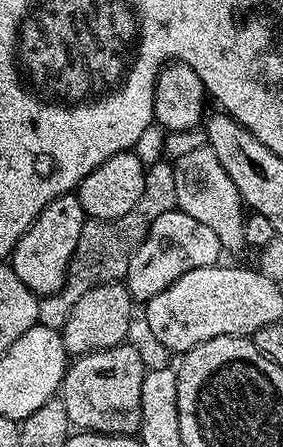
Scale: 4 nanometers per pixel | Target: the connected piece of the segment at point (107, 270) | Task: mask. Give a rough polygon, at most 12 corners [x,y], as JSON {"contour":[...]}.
{"contour":[[172,164],[145,170],[139,203],[86,220],[63,287],[38,300],[60,330],[91,287],[120,282],[151,223],[177,208]]}

